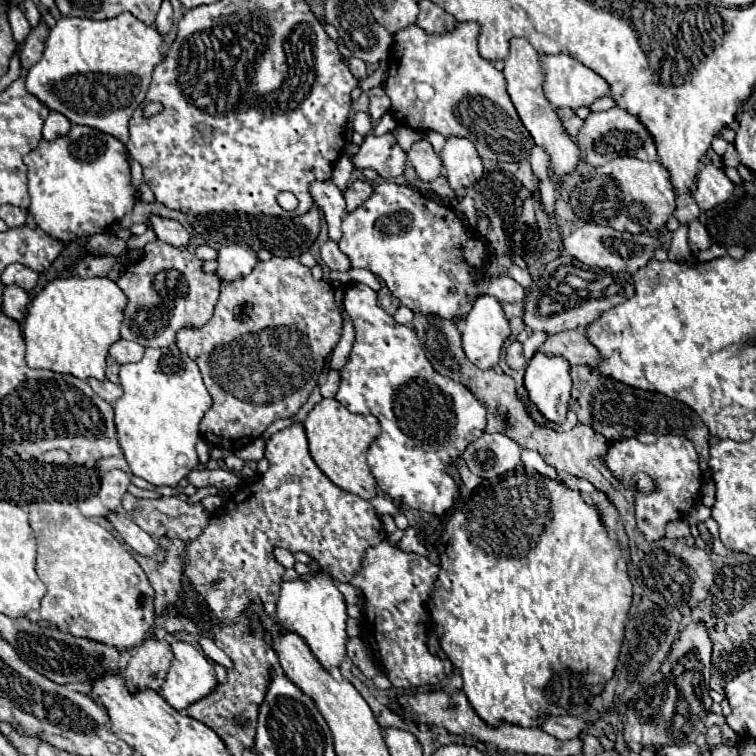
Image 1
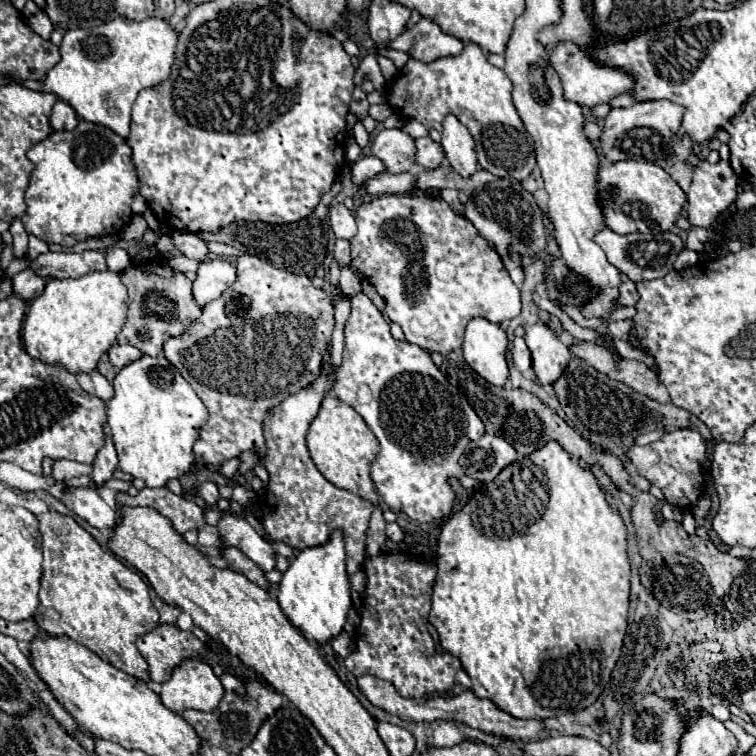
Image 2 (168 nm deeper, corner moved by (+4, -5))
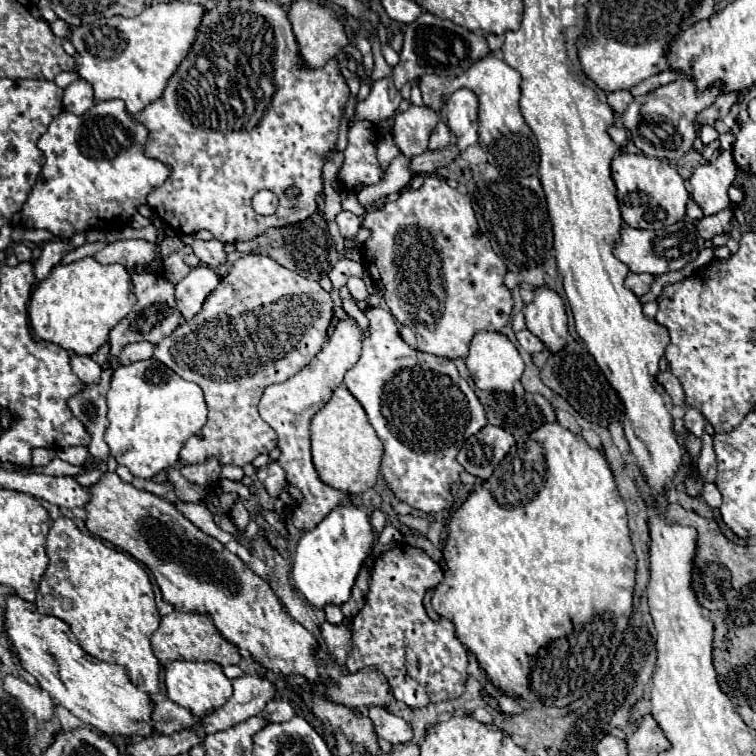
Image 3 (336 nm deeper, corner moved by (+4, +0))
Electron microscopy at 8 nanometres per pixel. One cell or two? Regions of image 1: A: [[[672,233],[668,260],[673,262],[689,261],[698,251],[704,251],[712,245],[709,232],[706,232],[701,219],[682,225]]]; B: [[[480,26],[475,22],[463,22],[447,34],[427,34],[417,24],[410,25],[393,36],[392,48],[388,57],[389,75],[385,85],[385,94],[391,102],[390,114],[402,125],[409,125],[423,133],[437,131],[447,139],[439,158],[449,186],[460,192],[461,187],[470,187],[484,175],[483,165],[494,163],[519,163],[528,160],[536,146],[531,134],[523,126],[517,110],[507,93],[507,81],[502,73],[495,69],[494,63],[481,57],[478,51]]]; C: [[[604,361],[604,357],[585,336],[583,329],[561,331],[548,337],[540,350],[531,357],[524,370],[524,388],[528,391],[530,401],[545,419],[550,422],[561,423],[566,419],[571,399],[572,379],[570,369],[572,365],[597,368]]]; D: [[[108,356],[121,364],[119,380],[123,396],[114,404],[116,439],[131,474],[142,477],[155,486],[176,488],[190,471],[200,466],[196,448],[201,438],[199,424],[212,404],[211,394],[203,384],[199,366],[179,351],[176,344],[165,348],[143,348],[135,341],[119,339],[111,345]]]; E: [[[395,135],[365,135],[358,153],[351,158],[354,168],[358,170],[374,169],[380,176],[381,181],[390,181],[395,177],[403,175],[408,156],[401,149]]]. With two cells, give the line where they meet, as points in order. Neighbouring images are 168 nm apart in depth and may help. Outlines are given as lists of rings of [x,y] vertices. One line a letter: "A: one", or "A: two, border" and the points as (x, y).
A: two, border (688, 225), (687, 243), (693, 254)
B: two, border (445, 137), (462, 135), (468, 138), (474, 144), (478, 156), (485, 161)
C: two, border (539, 350), (543, 350), (548, 354), (560, 354), (571, 365)
D: two, border (145, 348), (139, 360), (126, 362), (121, 365)
E: one

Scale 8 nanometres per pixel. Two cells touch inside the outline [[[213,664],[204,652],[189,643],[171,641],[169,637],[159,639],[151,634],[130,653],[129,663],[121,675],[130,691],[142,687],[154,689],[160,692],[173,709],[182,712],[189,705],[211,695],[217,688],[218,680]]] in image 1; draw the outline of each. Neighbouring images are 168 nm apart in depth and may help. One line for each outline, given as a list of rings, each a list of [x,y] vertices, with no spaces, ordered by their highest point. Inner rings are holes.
[[[151,634],[130,653],[129,663],[121,675],[130,691],[147,687],[160,692],[173,660],[171,639],[159,639]]]
[[[178,640],[171,641],[171,647],[174,653],[174,660],[165,682],[163,682],[160,695],[165,698],[165,701],[173,709],[182,712],[189,705],[211,695],[211,692],[217,688],[218,680],[213,668],[214,662],[211,662],[204,652],[199,651],[189,643],[183,643]]]

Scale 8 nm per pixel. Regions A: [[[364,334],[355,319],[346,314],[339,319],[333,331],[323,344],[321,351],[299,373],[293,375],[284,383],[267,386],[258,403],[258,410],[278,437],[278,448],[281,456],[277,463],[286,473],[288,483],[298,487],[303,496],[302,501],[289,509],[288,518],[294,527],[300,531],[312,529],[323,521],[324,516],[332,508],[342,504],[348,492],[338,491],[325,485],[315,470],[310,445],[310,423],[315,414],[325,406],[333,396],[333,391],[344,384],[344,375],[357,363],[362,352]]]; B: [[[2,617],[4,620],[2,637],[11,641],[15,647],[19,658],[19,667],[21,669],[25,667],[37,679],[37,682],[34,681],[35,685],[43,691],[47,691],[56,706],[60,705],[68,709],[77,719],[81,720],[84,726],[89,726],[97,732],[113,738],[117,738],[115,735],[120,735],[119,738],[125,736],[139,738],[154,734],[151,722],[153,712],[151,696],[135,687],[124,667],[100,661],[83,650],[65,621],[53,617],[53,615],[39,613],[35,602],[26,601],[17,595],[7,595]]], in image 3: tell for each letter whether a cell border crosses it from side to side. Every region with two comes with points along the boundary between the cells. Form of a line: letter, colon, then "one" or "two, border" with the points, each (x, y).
A: one
B: one

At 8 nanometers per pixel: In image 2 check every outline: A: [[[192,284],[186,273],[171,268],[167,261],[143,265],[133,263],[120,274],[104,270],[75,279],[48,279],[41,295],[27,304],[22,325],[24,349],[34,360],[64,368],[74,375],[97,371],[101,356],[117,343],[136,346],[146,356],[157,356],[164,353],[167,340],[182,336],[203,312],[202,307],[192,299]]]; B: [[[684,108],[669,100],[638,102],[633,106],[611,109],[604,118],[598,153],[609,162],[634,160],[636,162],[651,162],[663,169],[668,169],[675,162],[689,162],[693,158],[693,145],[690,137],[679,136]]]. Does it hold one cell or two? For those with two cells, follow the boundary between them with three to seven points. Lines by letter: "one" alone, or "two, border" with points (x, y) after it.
A: two, border (120, 274), (128, 300), (127, 315), (116, 336), (117, 342)
B: one

